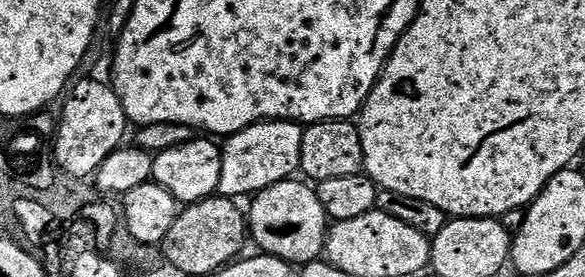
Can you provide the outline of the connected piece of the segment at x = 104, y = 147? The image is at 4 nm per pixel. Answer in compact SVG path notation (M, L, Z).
M81 79L72 86L69 102L61 113L61 126L57 129L57 156L55 161L61 170L73 177L89 179L98 167L116 149L122 148L127 118L123 103L118 99L112 84L105 85L98 79Z

